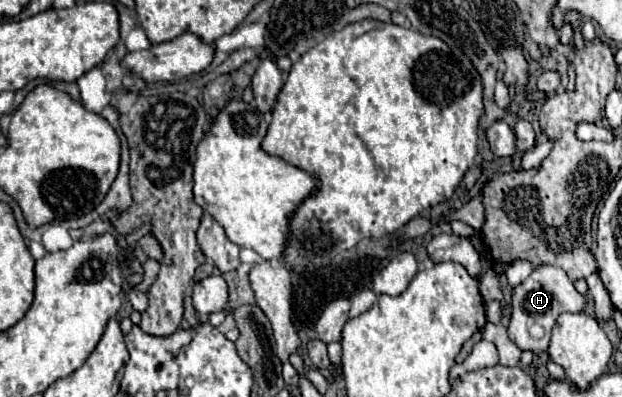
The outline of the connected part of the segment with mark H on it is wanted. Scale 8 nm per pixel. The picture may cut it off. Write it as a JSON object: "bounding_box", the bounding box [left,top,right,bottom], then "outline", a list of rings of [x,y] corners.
{"bounding_box":[509,265,587,353],"outline":[[[551,265],[537,267],[517,289],[513,289],[513,305],[511,305],[513,315],[509,323],[509,339],[517,343],[517,347],[523,351],[525,349],[533,353],[547,351],[551,329],[557,317],[565,311],[581,313],[585,305],[587,305],[587,297],[575,289],[573,281],[567,277],[563,269],[551,267]]]}

